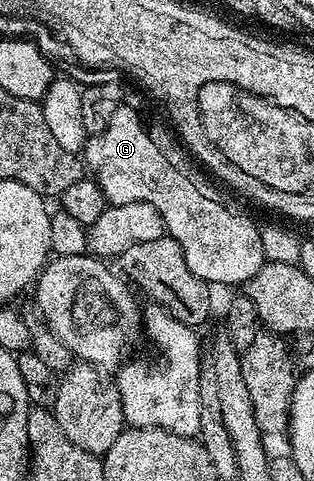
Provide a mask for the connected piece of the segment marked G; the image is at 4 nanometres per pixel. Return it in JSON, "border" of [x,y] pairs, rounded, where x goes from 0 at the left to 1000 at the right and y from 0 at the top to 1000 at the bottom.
{"border":[[[395,212],[382,216],[373,229],[360,229],[360,245],[347,245],[347,262],[334,262],[334,270],[280,281],[274,299],[258,310],[261,331],[271,335],[271,349],[280,360],[322,387],[322,395],[341,412],[344,426],[357,424],[408,424],[411,420],[475,420],[475,428],[487,428],[519,455],[519,470],[529,489],[545,491],[576,511],[576,520],[589,520],[589,545],[602,545],[602,561],[615,561],[615,570],[627,570],[627,578],[659,584],[662,593],[685,590],[761,590],[783,593],[787,584],[803,582],[841,553],[844,538],[838,532],[831,482],[799,457],[783,457],[774,449],[758,449],[748,441],[732,441],[710,424],[694,424],[672,407],[656,407],[564,343],[545,341],[545,333],[494,301],[494,291],[475,277],[455,268],[455,249],[443,243],[443,233],[430,225],[414,225],[414,214]]]}

